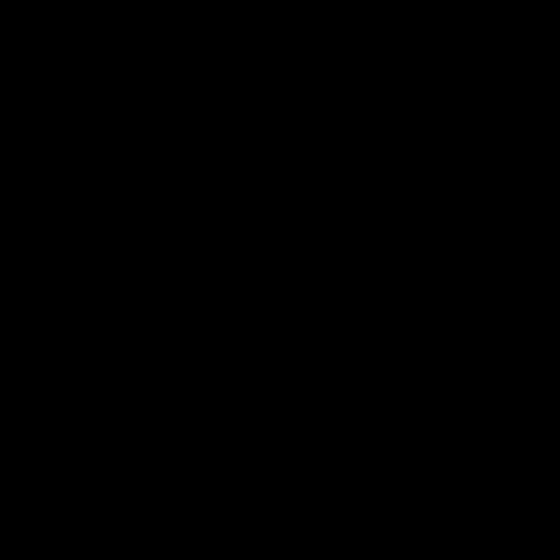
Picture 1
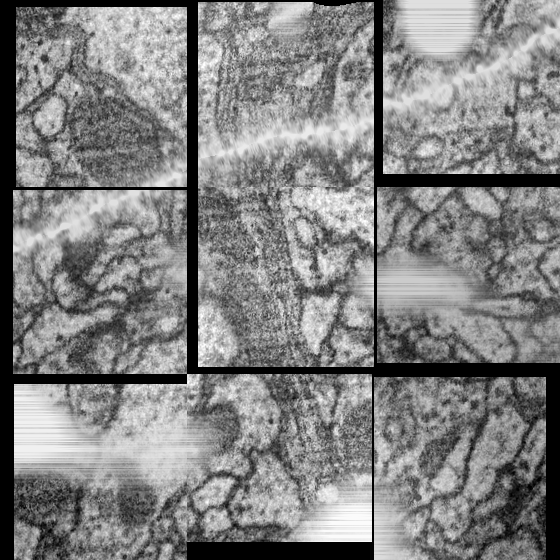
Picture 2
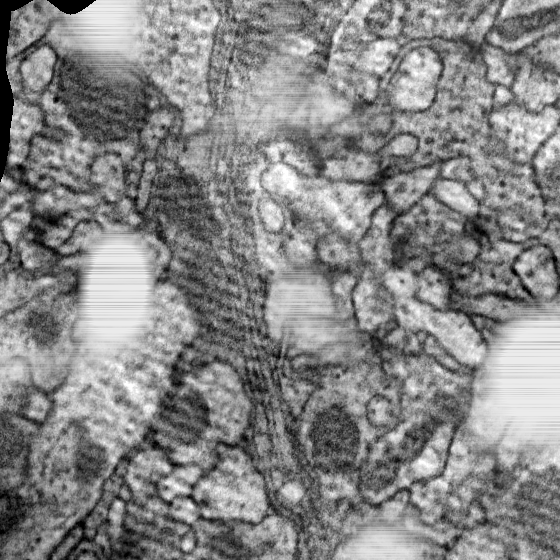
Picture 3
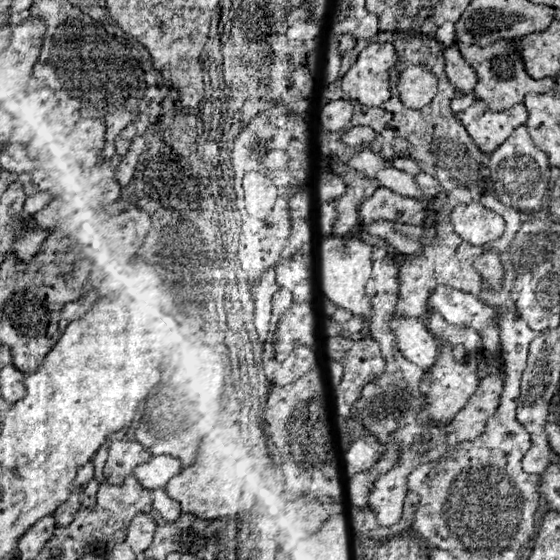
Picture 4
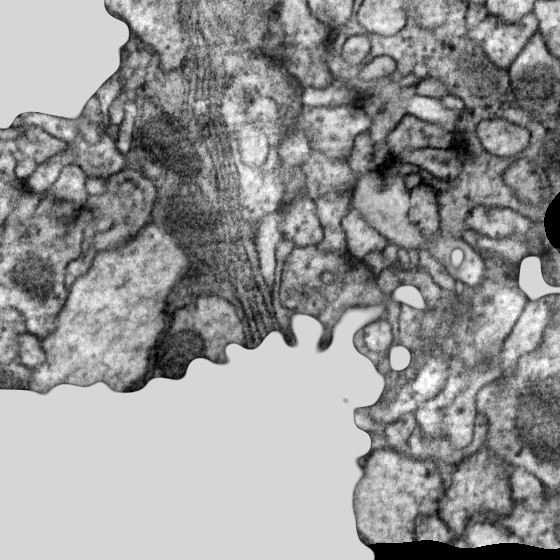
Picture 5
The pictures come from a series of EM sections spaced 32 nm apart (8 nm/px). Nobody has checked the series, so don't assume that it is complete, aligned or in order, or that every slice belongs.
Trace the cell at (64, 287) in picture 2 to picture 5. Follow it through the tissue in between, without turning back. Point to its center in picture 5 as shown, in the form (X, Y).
(30, 274)

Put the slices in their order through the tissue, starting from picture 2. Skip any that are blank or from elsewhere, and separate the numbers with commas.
2, 3, 5, 4

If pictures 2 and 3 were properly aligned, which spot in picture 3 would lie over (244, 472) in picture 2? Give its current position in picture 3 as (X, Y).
(212, 465)

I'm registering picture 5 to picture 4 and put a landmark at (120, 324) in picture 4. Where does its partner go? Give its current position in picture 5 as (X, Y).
(119, 276)

